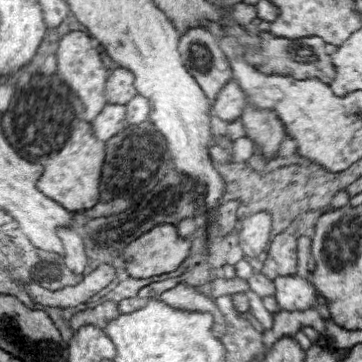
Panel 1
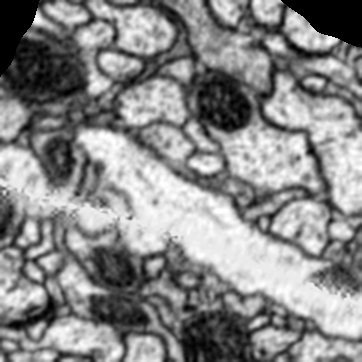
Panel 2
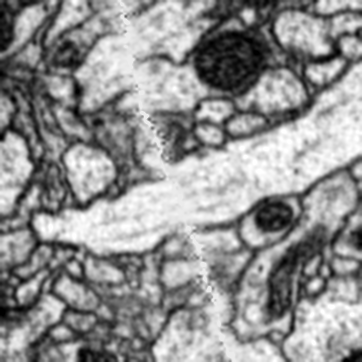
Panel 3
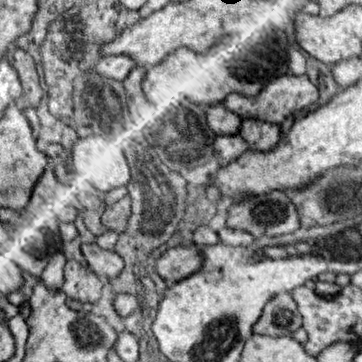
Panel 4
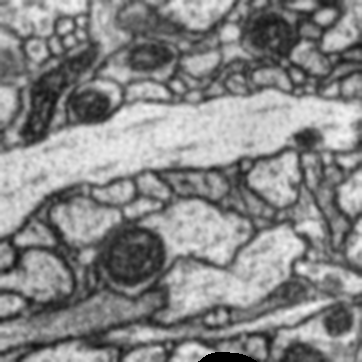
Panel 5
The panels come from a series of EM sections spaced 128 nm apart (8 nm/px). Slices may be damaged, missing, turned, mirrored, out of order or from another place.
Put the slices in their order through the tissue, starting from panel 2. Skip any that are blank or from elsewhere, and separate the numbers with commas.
2, 5, 3, 1, 4

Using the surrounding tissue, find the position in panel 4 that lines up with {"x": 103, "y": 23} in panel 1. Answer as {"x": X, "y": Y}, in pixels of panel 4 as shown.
{"x": 323, "y": 119}

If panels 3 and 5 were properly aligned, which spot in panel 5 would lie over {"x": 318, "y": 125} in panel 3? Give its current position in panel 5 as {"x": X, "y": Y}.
{"x": 37, "y": 184}

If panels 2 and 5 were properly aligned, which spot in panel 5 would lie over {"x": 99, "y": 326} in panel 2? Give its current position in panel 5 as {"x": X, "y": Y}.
{"x": 148, "y": 2}

